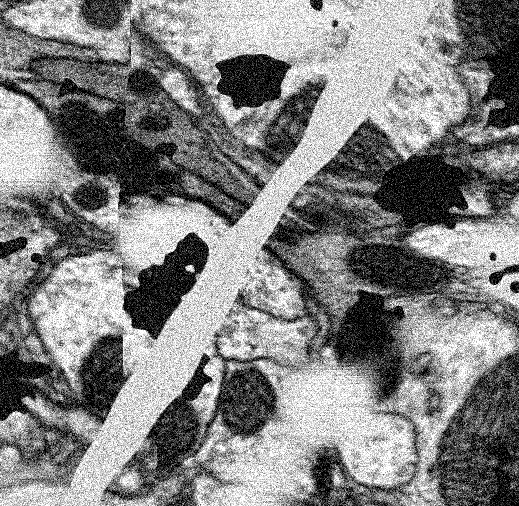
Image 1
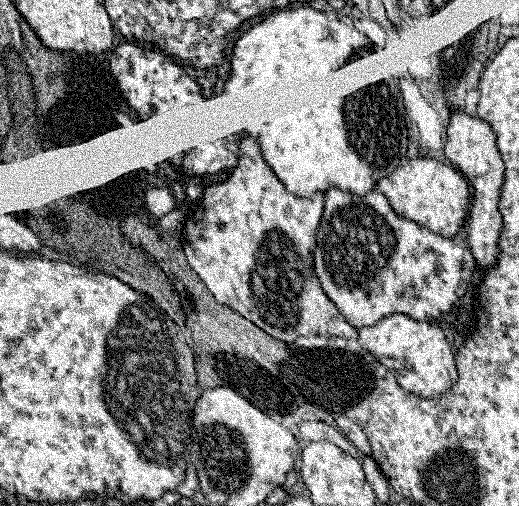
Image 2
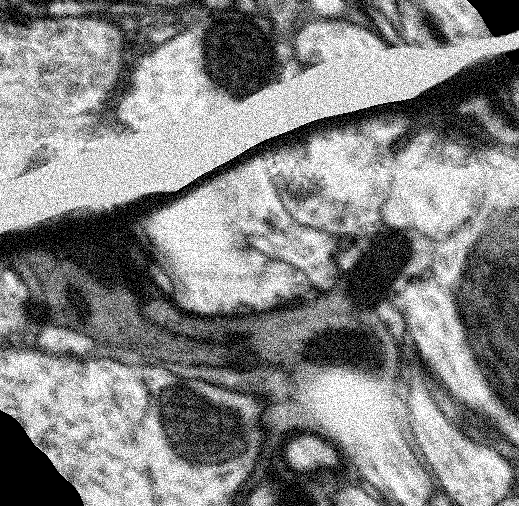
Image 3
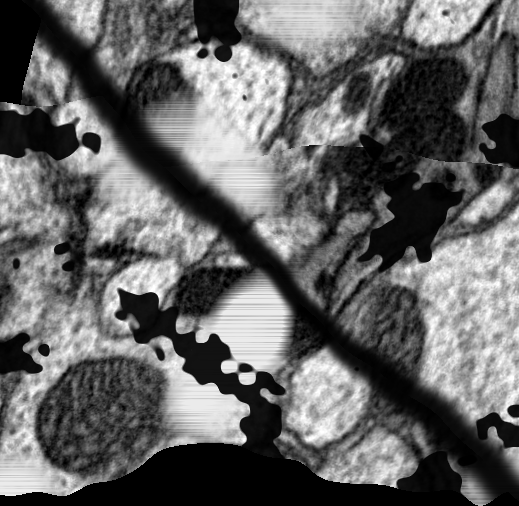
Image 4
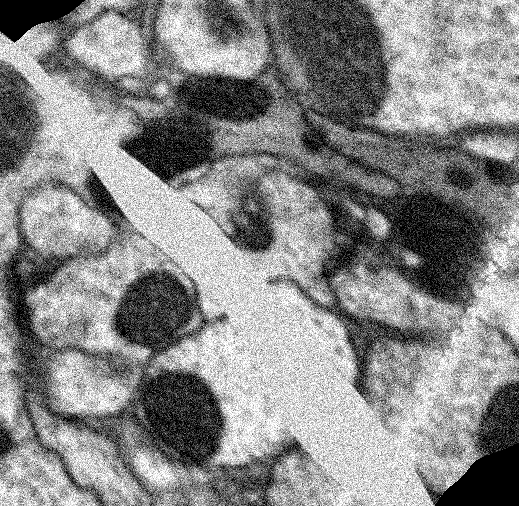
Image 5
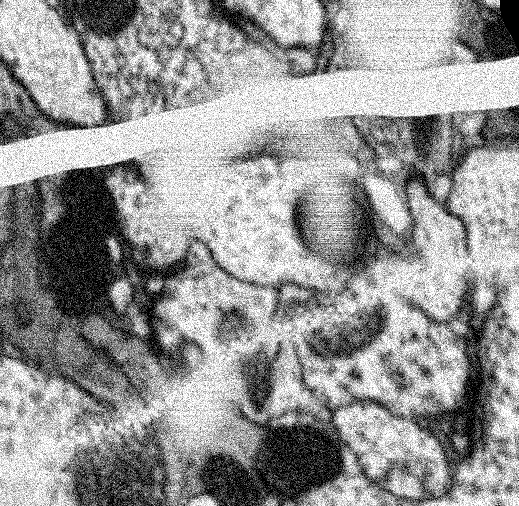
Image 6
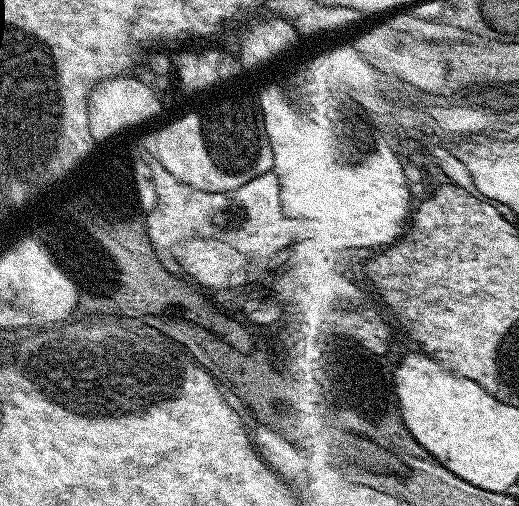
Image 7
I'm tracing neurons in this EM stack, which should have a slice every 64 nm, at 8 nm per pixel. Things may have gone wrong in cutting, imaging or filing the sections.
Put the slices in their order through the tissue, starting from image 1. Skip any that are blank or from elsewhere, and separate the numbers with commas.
1, 3, 4, 7, 5, 6, 2

